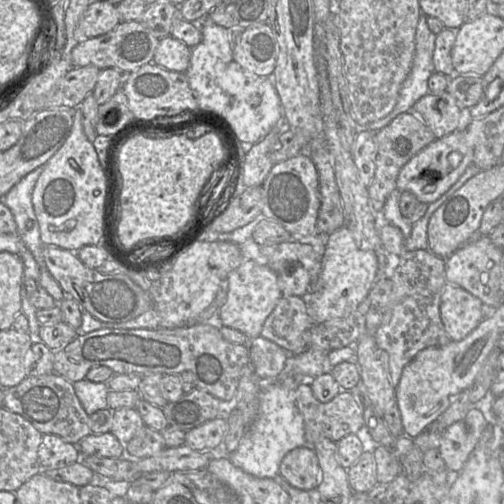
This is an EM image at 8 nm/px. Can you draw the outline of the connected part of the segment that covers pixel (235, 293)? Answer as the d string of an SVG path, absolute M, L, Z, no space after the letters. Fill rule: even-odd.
M244 260L227 277L227 299L219 309L216 323L243 333L249 340L258 337L263 325L282 297L274 271L256 260Z

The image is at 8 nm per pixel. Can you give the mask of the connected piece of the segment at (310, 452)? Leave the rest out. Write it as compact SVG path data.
M307 444L288 452L281 461L279 474L294 488L304 491L315 491L314 498L316 499L316 489L320 481L320 467L315 451L311 445Z

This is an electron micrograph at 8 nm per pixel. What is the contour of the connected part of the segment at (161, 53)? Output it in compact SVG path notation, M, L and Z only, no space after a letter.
M171 35L160 38L153 63L170 71L185 72L190 63L191 48Z

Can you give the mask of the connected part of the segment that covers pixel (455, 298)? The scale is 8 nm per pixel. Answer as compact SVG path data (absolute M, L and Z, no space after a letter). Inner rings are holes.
M446 283L440 300L440 318L451 341L461 341L484 319L484 304L465 289Z

